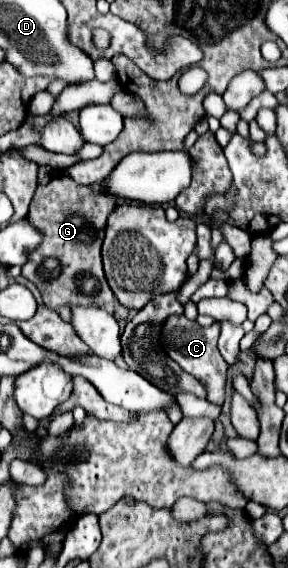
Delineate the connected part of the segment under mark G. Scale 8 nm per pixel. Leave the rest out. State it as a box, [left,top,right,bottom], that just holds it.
[21,175,117,309]

